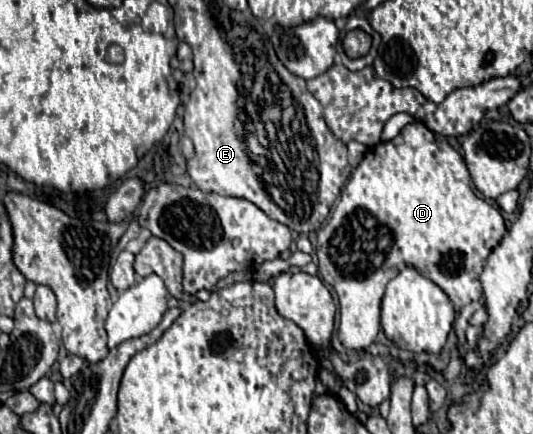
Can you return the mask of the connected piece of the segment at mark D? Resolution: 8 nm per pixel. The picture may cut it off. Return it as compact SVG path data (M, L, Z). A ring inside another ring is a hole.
M422 122L408 124L394 140L380 142L370 148L364 160L354 168L328 224L318 232L316 246L320 276L338 294L338 338L346 348L368 348L378 336L384 288L396 276L400 262L410 264L418 272L426 274L448 294L456 308L482 298L478 274L482 272L490 250L506 232L506 226L498 208L478 198L468 182L470 172L462 154L454 150L446 138L430 132Z

